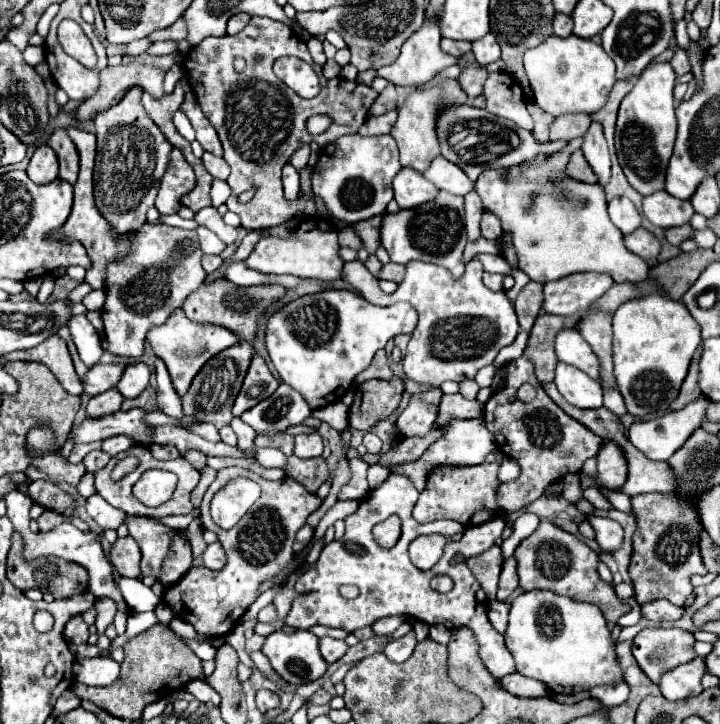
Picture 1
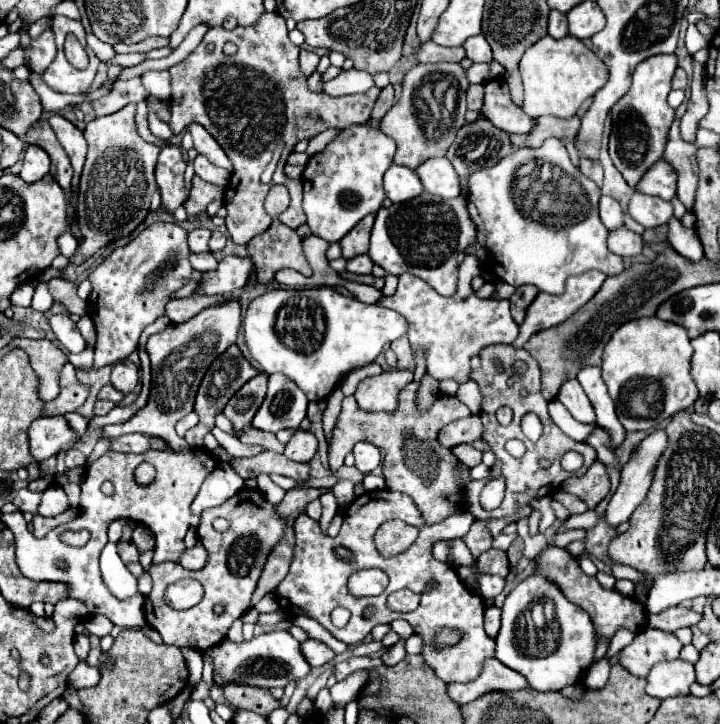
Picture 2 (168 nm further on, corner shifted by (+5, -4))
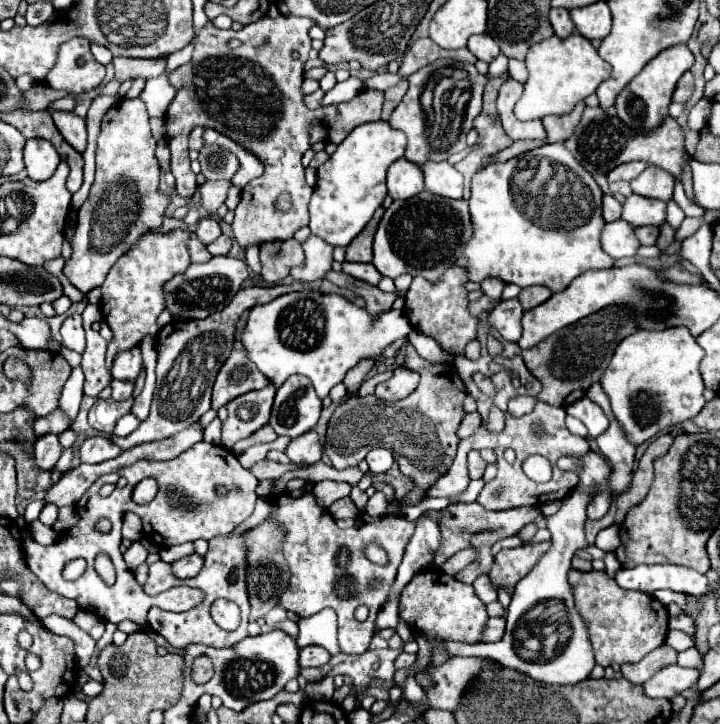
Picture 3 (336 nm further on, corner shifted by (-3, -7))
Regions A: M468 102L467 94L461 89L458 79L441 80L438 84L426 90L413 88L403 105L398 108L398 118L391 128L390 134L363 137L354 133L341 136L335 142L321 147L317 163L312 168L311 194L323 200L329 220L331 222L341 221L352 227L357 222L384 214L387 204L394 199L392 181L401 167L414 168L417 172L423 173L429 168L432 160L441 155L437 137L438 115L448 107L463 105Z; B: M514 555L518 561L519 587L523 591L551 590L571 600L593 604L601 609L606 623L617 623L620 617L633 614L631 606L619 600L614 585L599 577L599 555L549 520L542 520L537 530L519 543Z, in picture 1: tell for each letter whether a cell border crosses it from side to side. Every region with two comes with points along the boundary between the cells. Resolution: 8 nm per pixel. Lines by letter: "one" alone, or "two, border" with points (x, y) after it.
A: two, border (390, 133), (396, 143), (399, 152), (399, 162), (402, 166)
B: one

